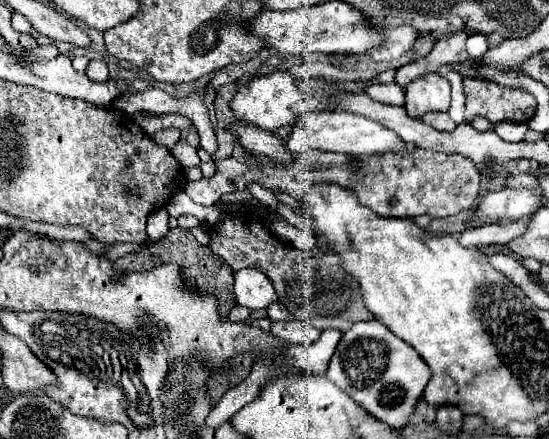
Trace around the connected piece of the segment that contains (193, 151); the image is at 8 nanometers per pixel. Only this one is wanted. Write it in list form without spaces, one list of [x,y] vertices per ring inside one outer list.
[[[179,142],[171,154],[175,156],[175,160],[179,160],[179,164],[183,164],[183,168],[189,168],[189,166],[199,166],[199,156],[197,156],[197,148],[189,146],[189,144],[183,144]]]

